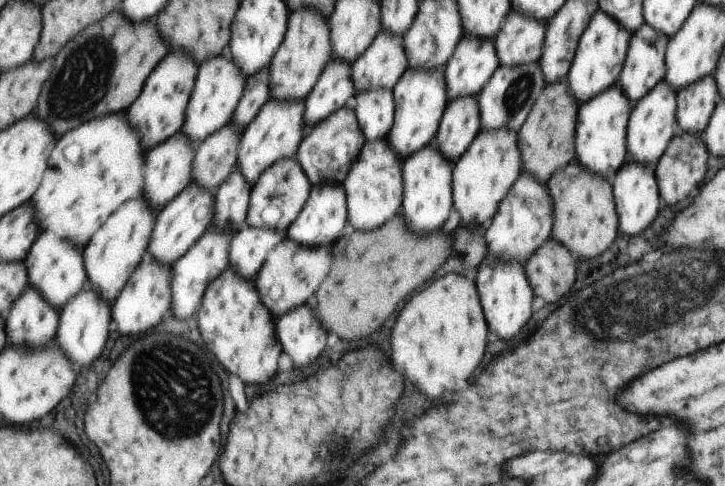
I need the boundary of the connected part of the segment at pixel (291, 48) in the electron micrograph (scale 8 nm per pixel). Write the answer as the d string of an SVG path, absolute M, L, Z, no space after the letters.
M303 8L290 14L286 40L271 64L271 97L277 100L306 100L333 58L330 20L317 8Z

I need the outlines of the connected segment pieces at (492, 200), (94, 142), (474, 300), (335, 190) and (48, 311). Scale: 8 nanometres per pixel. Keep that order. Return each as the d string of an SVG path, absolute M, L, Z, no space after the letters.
M507 128L482 130L474 138L473 144L453 164L452 176L455 182L452 182L452 196L455 194L455 212L459 214L461 224L469 230L477 226L486 229L499 202L523 170L517 131Z
M117 114L95 118L59 140L50 168L32 198L42 232L61 234L84 249L107 218L127 200L141 198L147 186L147 158L127 118Z
M449 272L413 294L397 314L389 338L389 362L393 370L415 384L419 394L437 400L447 392L465 388L465 380L481 362L487 342L487 324L475 287L463 276Z
M319 183L314 185L307 204L303 207L294 224L288 228L287 235L295 242L301 242L303 246L331 246L341 232L347 231L348 207L346 206L346 194L341 185Z
M29 285L15 301L6 320L8 344L41 348L55 340L61 314L46 302L35 286Z

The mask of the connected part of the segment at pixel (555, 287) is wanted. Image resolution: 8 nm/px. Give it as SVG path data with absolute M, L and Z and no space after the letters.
M549 238L539 246L533 256L524 262L526 278L534 288L534 294L541 302L557 302L571 288L575 280L575 260L569 256L569 249Z

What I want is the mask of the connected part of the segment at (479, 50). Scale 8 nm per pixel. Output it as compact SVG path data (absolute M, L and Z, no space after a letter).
M466 34L442 68L446 74L448 100L476 96L498 67L493 39Z

